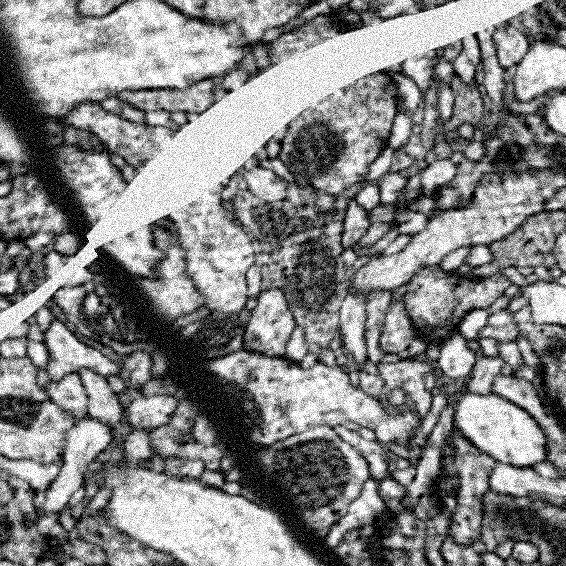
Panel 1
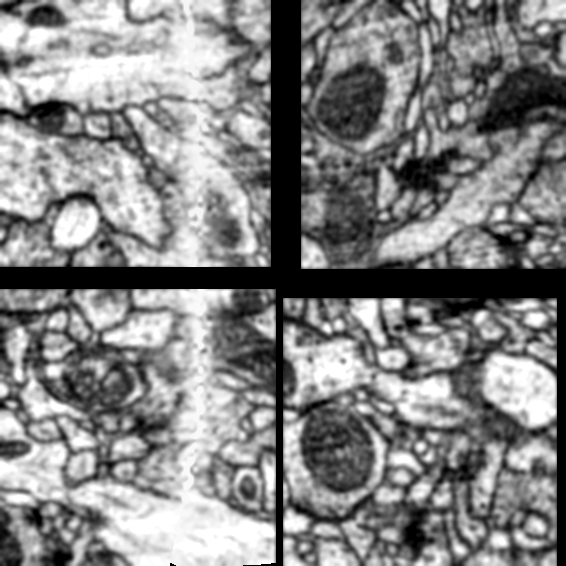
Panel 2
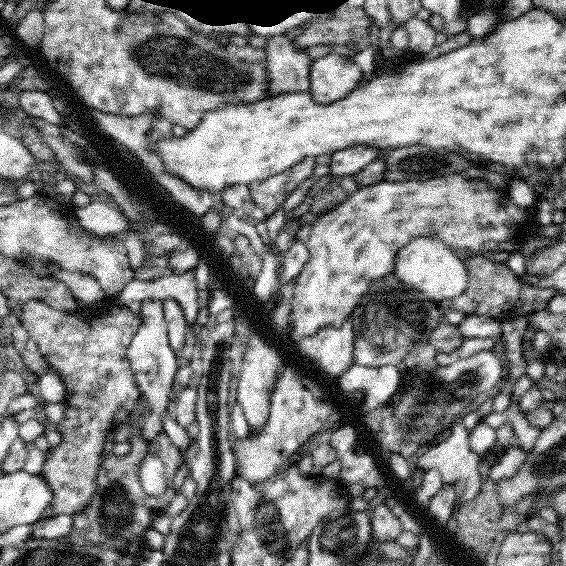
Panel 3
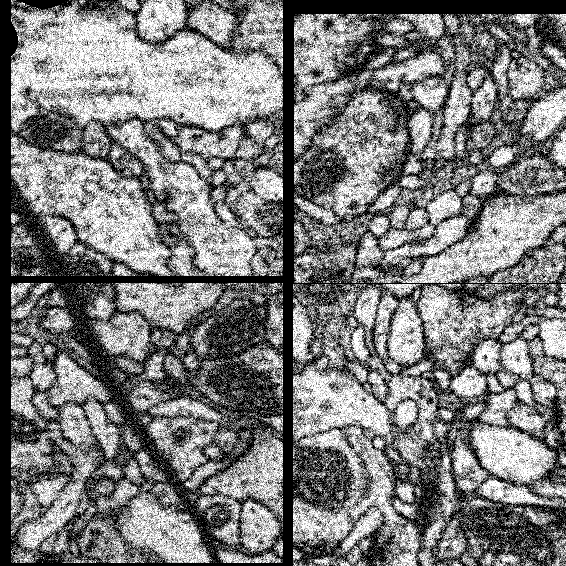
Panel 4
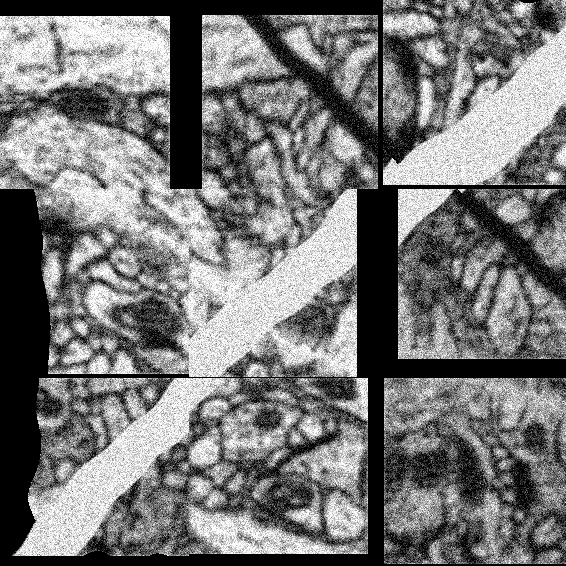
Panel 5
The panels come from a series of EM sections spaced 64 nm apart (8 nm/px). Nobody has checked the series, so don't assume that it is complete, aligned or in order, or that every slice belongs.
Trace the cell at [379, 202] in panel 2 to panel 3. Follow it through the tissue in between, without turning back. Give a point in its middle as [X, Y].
[180, 262]

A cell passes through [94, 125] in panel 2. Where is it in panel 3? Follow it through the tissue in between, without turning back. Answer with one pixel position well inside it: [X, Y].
[371, 174]

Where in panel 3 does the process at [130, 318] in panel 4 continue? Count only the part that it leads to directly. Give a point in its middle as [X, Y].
[362, 388]

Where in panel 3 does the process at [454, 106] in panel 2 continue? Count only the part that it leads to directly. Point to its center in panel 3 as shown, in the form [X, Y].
[102, 218]

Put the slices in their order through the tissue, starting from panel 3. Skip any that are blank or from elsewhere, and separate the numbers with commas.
3, 5, 4, 1, 2

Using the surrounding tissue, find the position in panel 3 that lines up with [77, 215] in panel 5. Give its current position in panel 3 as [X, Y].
[492, 303]

